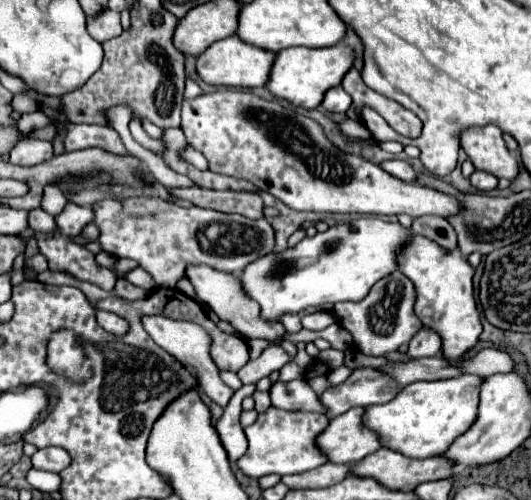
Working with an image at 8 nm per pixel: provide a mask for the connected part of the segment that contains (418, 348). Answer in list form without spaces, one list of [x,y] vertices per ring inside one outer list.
[[[421,329],[411,341],[409,341],[409,351],[407,357],[411,359],[421,359],[421,357],[433,357],[441,351],[441,339],[437,333],[429,329]]]

